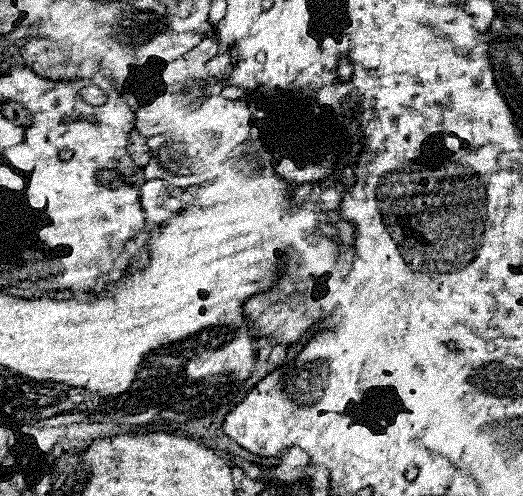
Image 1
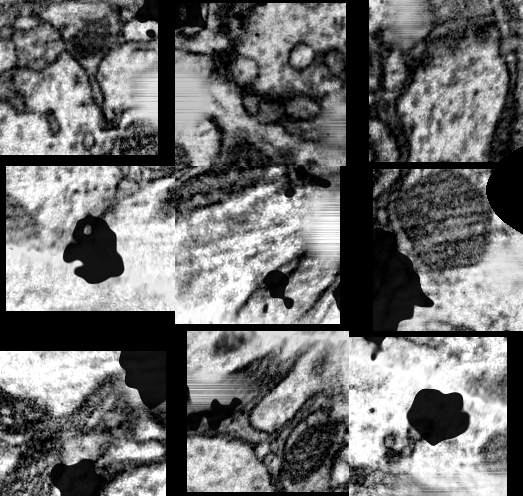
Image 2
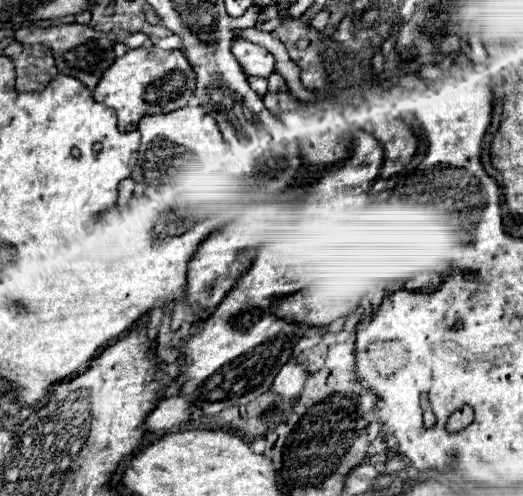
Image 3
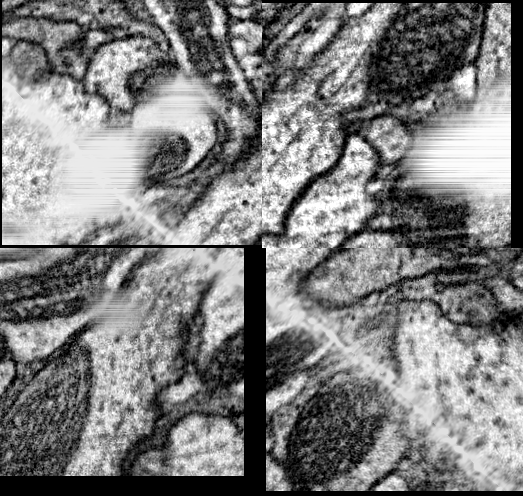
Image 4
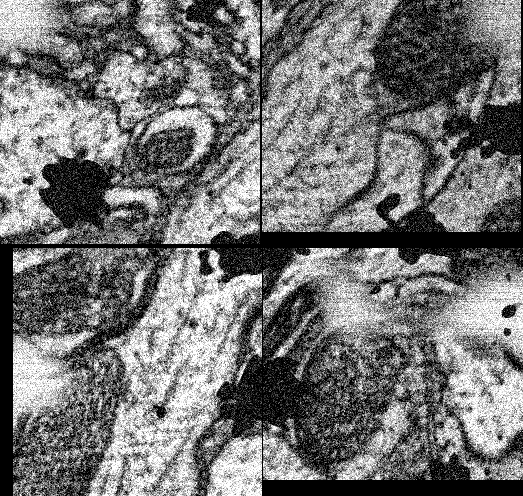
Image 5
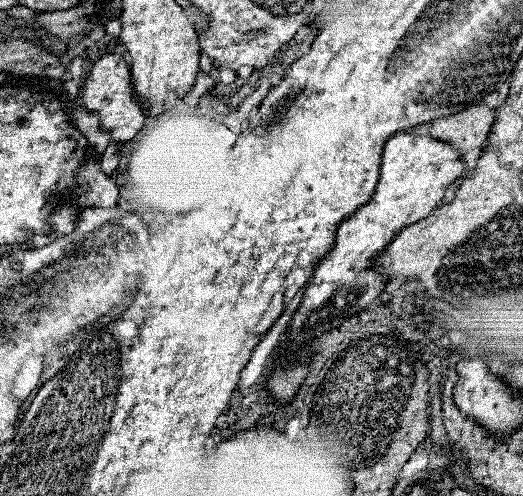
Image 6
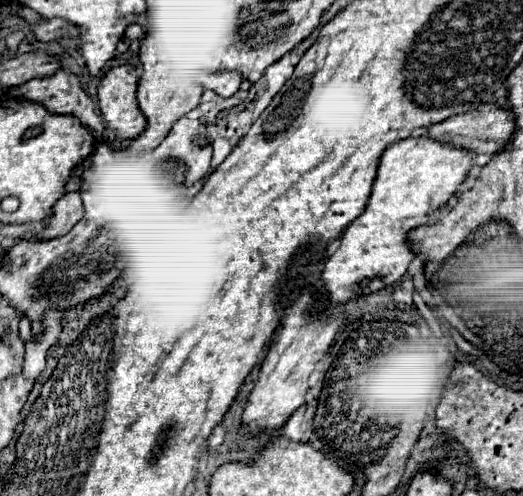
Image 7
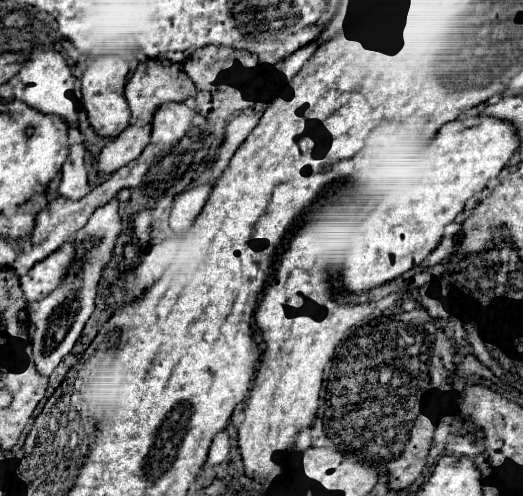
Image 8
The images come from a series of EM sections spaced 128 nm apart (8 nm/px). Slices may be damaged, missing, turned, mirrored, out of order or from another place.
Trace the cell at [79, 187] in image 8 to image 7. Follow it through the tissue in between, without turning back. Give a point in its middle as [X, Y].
[79, 267]

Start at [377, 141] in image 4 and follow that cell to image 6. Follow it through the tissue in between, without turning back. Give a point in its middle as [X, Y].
[469, 130]

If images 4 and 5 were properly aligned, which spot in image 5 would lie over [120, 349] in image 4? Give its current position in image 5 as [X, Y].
[144, 370]

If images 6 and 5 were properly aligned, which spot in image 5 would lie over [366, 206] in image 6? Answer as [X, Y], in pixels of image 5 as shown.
[369, 202]

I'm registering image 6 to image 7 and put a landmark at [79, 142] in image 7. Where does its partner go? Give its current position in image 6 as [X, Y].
[58, 148]

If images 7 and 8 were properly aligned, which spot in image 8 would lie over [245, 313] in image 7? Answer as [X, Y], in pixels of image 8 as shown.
[236, 322]

